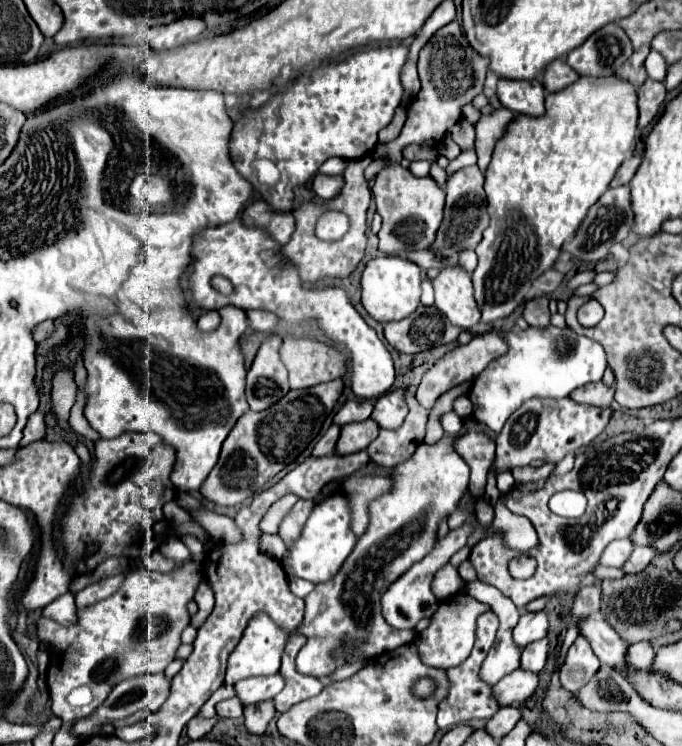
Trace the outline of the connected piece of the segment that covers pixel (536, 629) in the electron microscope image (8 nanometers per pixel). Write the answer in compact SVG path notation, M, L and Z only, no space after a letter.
M539 610L539 612L531 612L531 614L523 614L521 616L519 624L513 630L513 640L519 646L527 646L527 644L531 644L535 640L545 638L547 632L549 632L547 612Z

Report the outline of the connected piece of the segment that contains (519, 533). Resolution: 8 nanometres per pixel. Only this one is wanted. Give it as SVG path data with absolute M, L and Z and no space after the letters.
M469 495L463 497L454 513L448 517L450 530L455 530L466 522L471 525L471 536L467 538L469 548L473 548L477 542L491 538L491 536L501 536L503 546L509 550L515 550L519 554L529 554L531 548L537 548L539 542L537 542L535 528L525 516L517 516L517 514L509 512L501 502L497 502L493 522L483 526L476 516L465 513L464 505L469 499Z

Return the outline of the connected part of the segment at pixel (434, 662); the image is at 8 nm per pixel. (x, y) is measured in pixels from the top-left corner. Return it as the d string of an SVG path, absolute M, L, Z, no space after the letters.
M459 592L459 594L455 594L455 598L451 598L447 602L441 602L439 610L431 618L431 626L427 630L419 632L413 640L419 648L423 664L443 668L443 670L463 664L463 660L467 660L467 656L471 654L473 644L475 644L477 616L483 614L485 610L489 610L487 604L481 604L481 602L473 600L465 592Z

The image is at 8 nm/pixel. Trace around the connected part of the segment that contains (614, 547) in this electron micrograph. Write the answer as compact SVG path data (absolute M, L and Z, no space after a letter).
M621 538L621 540L613 540L603 556L601 556L601 564L605 566L623 566L627 562L627 556L631 556L631 552L635 550L635 544L631 544L631 538Z

